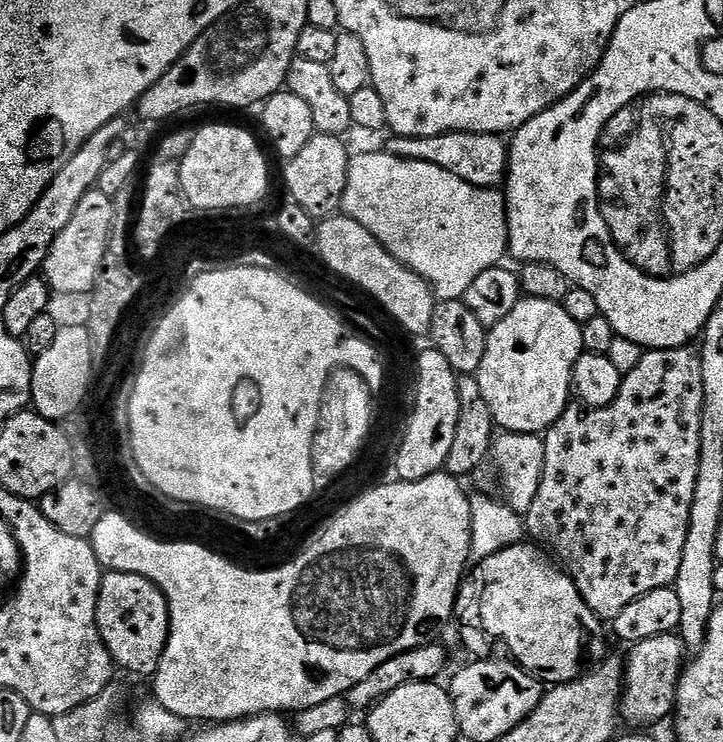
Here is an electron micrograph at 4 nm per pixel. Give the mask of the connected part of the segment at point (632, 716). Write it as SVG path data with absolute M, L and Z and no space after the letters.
M676 632L658 634L627 649L626 675L622 680L620 711L632 724L656 724L673 715L680 674L686 667L684 640Z

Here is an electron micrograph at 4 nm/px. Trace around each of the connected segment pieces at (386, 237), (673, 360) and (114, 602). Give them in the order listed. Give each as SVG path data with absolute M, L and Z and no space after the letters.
M386 150L364 152L349 159L342 212L358 222L358 226L366 226L383 248L417 272L440 300L461 299L482 270L497 267L503 261L500 259L509 255L508 211L503 191L470 186L470 182L462 182L462 178L442 170L442 166L398 158Z
M691 347L658 348L645 351L644 357L620 382L620 389L605 408L589 408L579 402L569 403L566 411L543 433L544 469L538 494L534 494L534 506L526 513L526 532L537 545L543 546L562 565L574 582L578 594L590 606L590 610L601 621L611 622L642 594L650 590L671 588L678 578L682 566L682 549L686 546L686 530L690 526L690 506L694 502L694 486L698 482L698 458L700 457L700 415L702 414L702 366L699 351Z
M105 571L100 582L96 625L117 669L125 668L145 678L155 676L168 641L168 603L155 584L133 572Z

